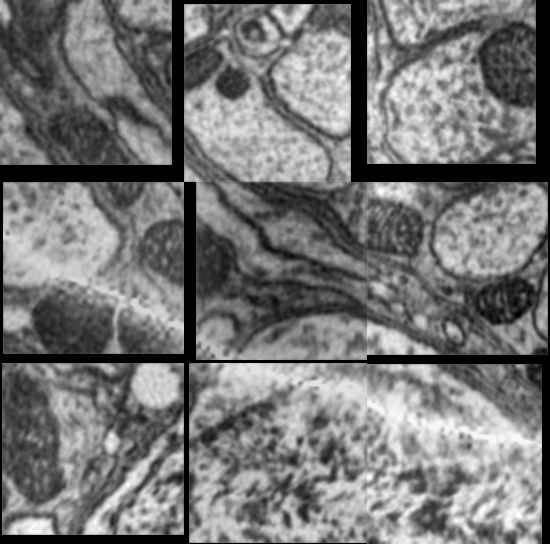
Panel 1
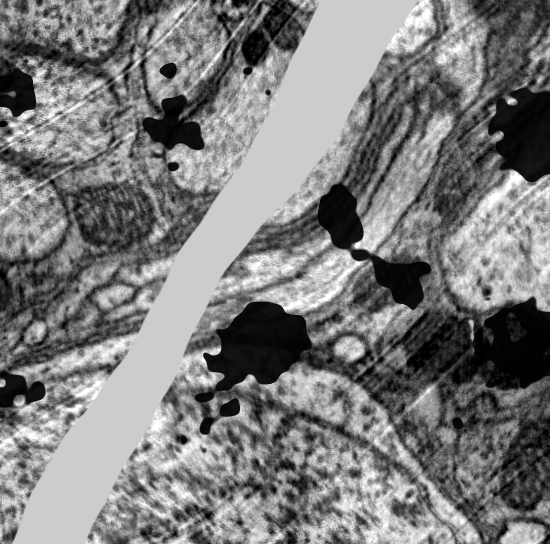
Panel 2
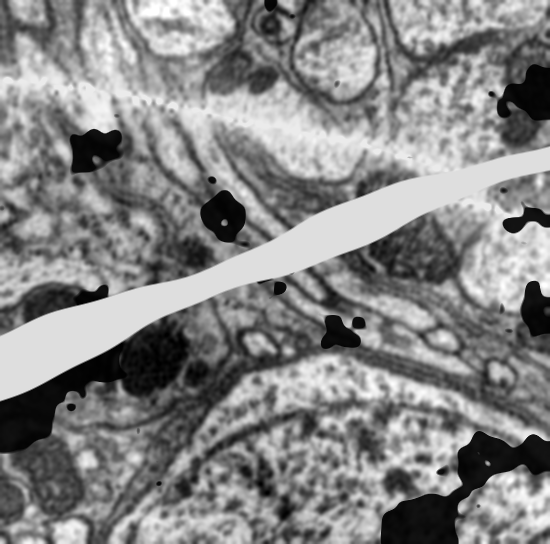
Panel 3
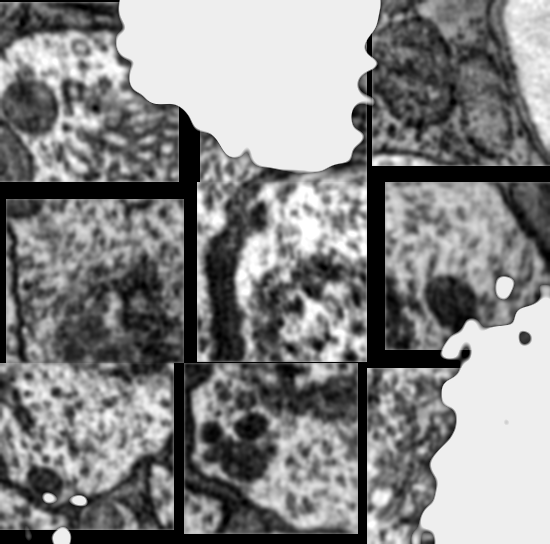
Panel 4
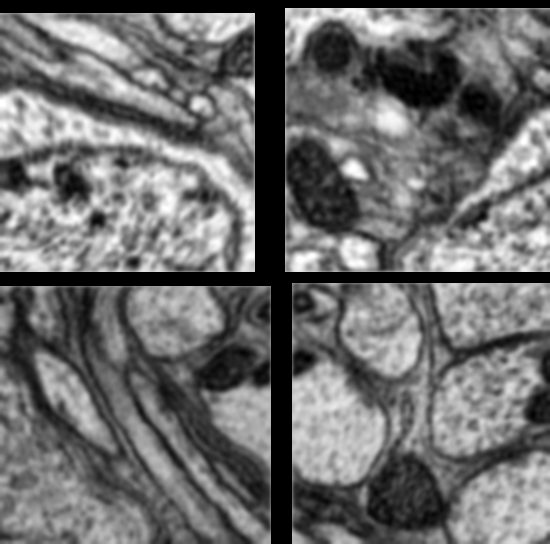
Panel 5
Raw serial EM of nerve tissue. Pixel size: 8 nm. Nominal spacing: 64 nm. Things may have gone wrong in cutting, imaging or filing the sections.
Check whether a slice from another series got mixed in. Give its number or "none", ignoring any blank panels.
4

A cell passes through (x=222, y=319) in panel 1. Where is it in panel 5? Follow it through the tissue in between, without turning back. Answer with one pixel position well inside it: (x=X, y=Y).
(x=546, y=81)

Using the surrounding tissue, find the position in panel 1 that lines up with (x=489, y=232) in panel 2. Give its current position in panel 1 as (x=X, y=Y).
(x=88, y=216)

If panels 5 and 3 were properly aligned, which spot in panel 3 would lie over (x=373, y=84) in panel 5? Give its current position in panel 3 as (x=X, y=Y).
(x=113, y=388)

